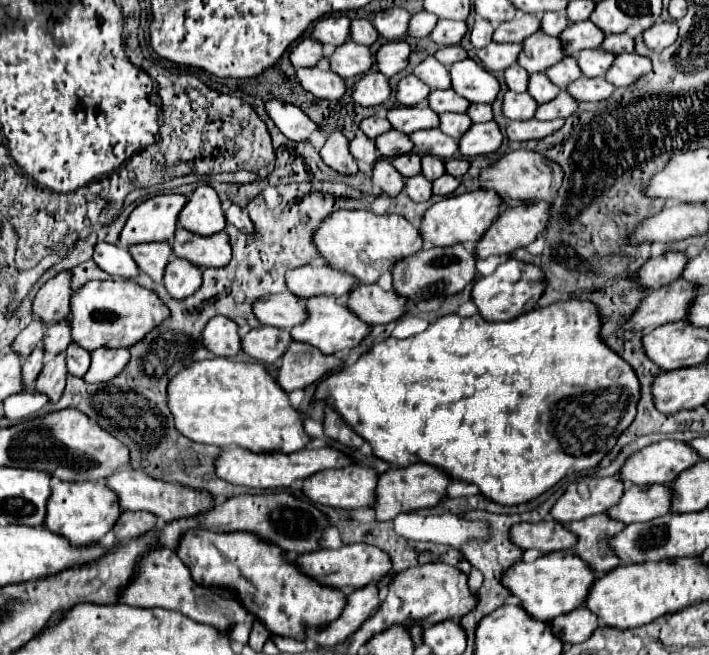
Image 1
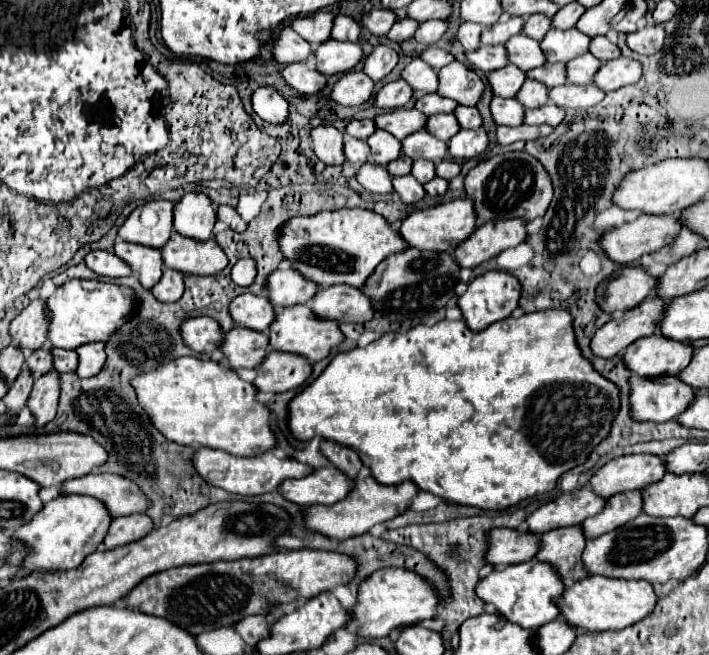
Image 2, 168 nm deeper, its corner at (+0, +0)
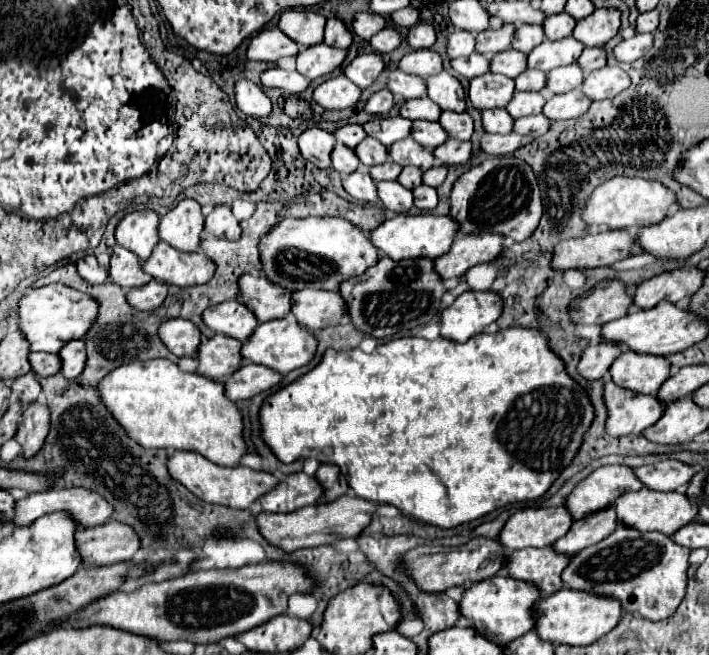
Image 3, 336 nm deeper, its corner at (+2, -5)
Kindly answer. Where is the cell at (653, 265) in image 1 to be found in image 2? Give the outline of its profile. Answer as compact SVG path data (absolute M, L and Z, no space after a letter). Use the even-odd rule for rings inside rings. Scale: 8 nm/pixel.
M625 266L615 278L605 284L601 308L605 312L617 312L623 308L635 308L657 288L659 280L651 276L643 266Z

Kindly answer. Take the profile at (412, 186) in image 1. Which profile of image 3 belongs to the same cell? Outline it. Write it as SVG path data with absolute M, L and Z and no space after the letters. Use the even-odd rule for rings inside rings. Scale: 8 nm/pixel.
M379 181L377 195L383 207L393 213L407 213L413 207L411 191L401 187L397 181Z

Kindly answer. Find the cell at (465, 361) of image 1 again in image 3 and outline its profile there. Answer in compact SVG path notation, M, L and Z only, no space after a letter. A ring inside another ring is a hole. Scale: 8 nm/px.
M523 327L501 329L489 335L481 333L477 337L471 337L467 343L453 343L443 337L435 341L405 337L405 339L395 339L377 345L375 351L371 353L365 353L361 349L351 349L351 351L327 349L319 365L315 365L309 373L301 375L297 381L271 393L263 401L259 411L261 439L281 463L293 463L297 459L317 459L319 463L337 465L341 475L345 471L345 479L357 497L373 503L393 505L405 517L415 519L423 525L435 525L439 529L451 529L469 523L509 503L539 499L559 477L559 473L571 463L579 445L583 443L583 435L589 429L591 421L593 421L593 407L587 393L565 373L561 359L553 351L549 351L547 339L539 331L523 329Z

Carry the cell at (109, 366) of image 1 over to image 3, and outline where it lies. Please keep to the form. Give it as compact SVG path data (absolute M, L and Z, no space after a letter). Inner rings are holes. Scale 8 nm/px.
M81 339L69 341L59 351L59 359L61 359L61 375L65 375L67 379L75 379L85 367L85 345L83 345L83 341Z

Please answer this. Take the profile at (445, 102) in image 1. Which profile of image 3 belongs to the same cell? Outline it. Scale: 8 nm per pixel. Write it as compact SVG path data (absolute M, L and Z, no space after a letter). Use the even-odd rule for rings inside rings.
M425 97L425 99L405 101L399 109L399 115L405 119L411 119L411 121L417 121L417 119L437 121L441 115L441 109L437 107L437 103L433 103L429 97Z

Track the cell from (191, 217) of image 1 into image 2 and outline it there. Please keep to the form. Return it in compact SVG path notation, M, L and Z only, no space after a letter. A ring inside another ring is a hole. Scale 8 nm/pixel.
M187 192L175 206L173 228L181 236L209 240L213 236L215 222L217 212L213 210L211 198L203 192Z

